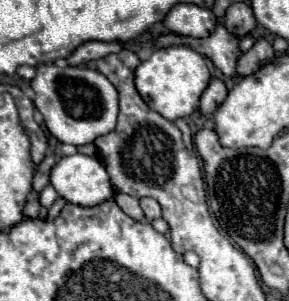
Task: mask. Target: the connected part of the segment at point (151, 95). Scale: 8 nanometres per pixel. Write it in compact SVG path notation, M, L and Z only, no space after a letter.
M170 46L156 50L146 62L142 62L136 68L134 82L140 96L152 110L160 112L168 120L178 120L190 116L196 110L198 100L210 80L212 80L212 72L202 54L198 54L188 46Z

